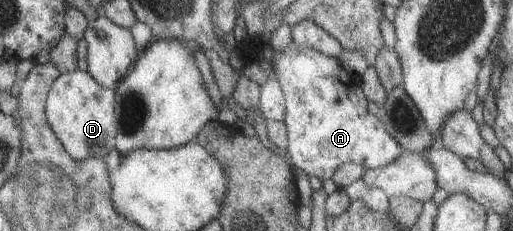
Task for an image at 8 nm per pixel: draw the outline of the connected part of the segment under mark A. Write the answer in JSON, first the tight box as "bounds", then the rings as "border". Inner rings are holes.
{"bounds":[271,43,402,181],"border":[[[289,43],[285,49],[272,52],[271,75],[275,76],[281,88],[284,101],[284,116],[289,161],[306,175],[315,175],[320,181],[329,179],[331,173],[342,163],[355,163],[364,170],[391,163],[402,154],[399,144],[385,131],[379,114],[367,112],[367,99],[357,83],[345,79],[345,72],[336,58],[327,57],[307,47],[297,47]]]}

